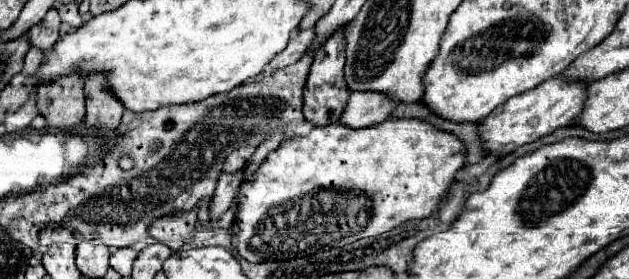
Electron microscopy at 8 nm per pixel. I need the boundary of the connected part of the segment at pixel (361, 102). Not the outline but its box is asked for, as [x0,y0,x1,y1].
[339,92,397,128]

